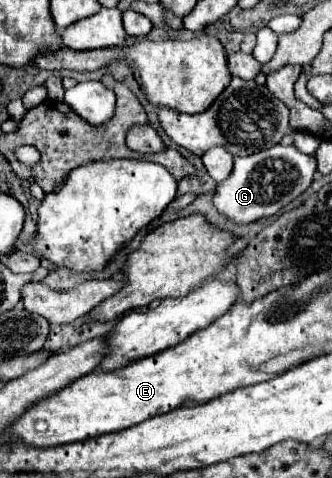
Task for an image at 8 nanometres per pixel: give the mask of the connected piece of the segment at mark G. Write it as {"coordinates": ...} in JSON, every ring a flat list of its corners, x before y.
{"coordinates":[[279,143,267,151,259,151,249,157,235,157,231,177,219,183,215,189,215,207,219,209,219,213,237,223,251,223,263,217,271,217,311,185,315,171,315,157,301,153,293,145]]}

